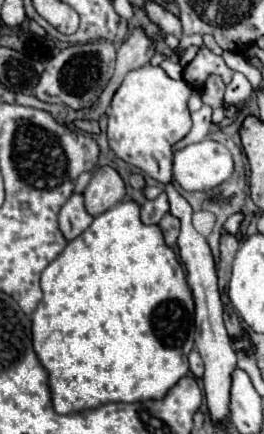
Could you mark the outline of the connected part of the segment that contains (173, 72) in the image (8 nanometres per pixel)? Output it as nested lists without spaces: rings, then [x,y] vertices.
[[[166,59],[166,61],[160,63],[160,67],[162,67],[172,79],[182,79],[182,67],[180,67],[180,63],[176,63],[176,61],[172,61],[172,59]]]

